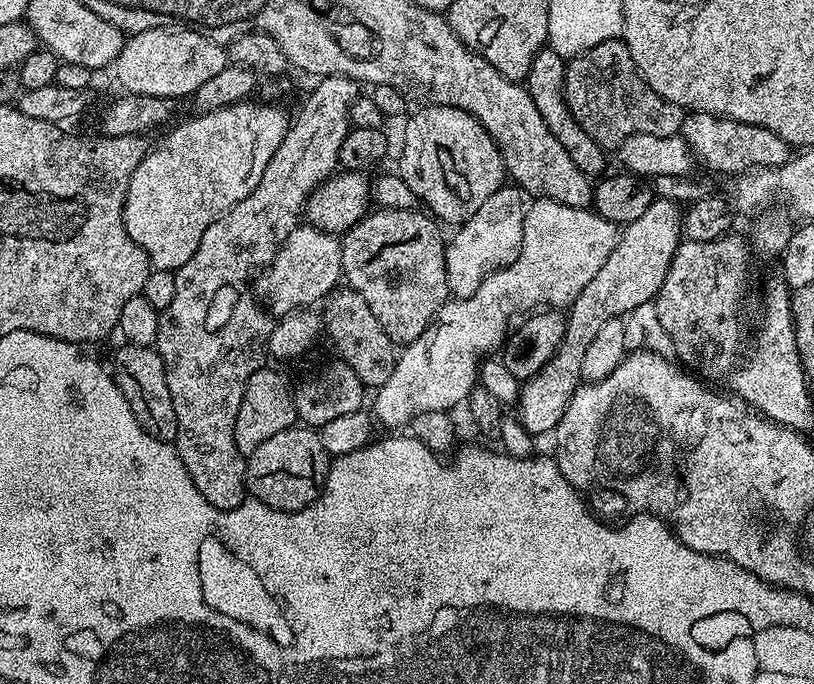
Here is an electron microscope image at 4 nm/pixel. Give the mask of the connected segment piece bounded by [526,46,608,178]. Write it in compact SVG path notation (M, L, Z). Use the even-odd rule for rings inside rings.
M542 47L538 50L538 54L534 54L534 62L530 62L530 74L526 81L526 87L530 98L534 98L534 106L538 106L538 114L542 114L542 122L546 122L546 126L550 126L550 134L554 134L554 138L558 138L558 142L562 142L563 149L570 158L574 160L574 166L582 171L589 178L600 178L605 175L608 160L606 149L603 144L599 144L594 138L590 138L590 134L586 134L586 130L582 130L582 126L578 126L578 122L574 118L574 114L566 106L566 98L564 97L564 79L566 78L566 60L556 53L550 47Z

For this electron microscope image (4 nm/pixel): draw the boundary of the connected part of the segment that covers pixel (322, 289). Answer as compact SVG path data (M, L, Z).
M296 227L272 263L263 269L264 277L263 272L259 277L258 292L267 311L273 317L283 318L293 312L311 309L311 304L319 305L341 283L344 271L341 243L339 235L323 232L321 228Z

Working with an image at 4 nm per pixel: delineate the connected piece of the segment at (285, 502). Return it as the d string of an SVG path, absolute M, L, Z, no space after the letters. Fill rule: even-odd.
M293 426L282 430L282 434L274 434L274 438L266 438L266 442L258 446L258 450L254 450L246 457L244 483L251 499L260 500L266 506L278 509L279 512L297 512L307 504L313 504L320 497L329 467L330 457L326 446L322 446L319 431L311 426Z

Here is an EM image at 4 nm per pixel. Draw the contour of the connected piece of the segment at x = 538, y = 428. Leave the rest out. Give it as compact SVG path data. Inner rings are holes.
M653 199L639 218L623 225L614 250L610 250L610 258L602 262L602 270L590 278L586 290L567 309L566 334L554 358L521 385L518 420L531 435L555 431L562 414L566 414L570 398L582 383L582 354L586 354L590 342L594 342L598 330L608 320L627 317L638 306L655 301L681 242L682 208L674 201Z

